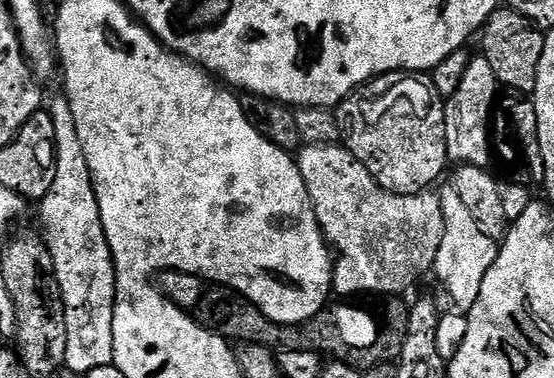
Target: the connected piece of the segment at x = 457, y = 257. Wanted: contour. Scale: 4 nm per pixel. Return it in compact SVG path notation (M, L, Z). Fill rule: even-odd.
M454 187L438 190L437 196L443 212L443 238L437 251L433 277L443 284L456 310L470 311L473 303L477 303L477 295L481 295L481 283L485 275L489 275L489 267L493 267L497 259L499 245L478 229L473 214Z

